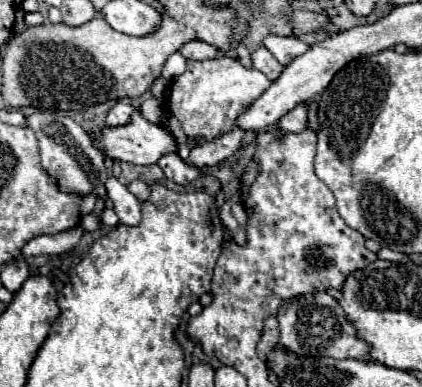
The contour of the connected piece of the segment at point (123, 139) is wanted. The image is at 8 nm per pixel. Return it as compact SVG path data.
M138 110L134 112L134 118L130 118L130 122L126 126L102 126L88 134L90 134L94 146L98 146L98 150L102 150L102 156L106 160L120 160L120 162L130 162L130 164L156 164L156 160L162 154L176 150L174 136L168 130L164 130L162 126L156 126L156 124L150 124L148 120L144 120Z

